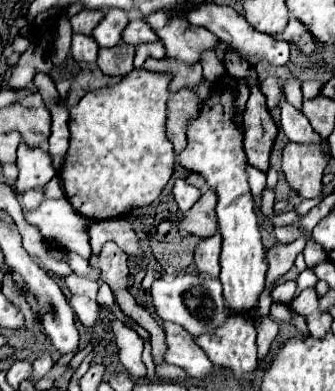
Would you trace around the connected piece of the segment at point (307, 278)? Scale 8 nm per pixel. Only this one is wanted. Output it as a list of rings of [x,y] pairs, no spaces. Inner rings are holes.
[[[305,269],[305,271],[295,279],[295,283],[297,283],[297,291],[295,291],[293,299],[295,299],[303,289],[307,289],[307,287],[315,287],[317,277],[315,277],[315,273],[313,273],[311,269]]]

